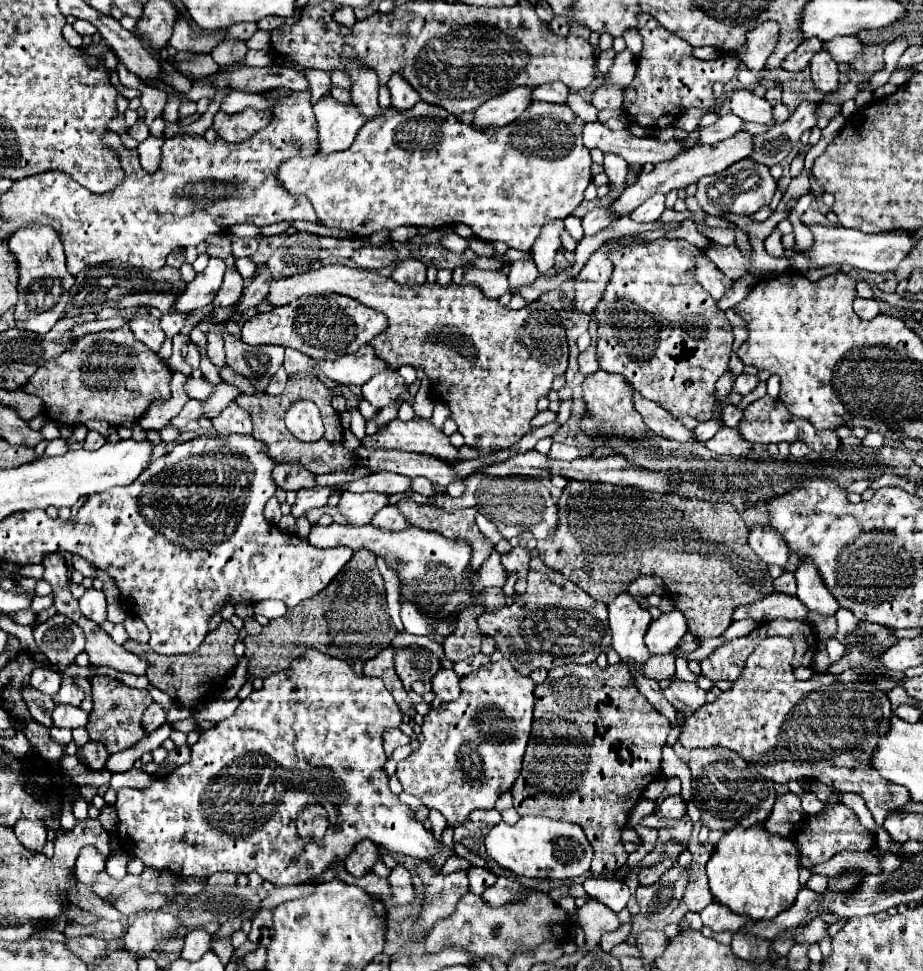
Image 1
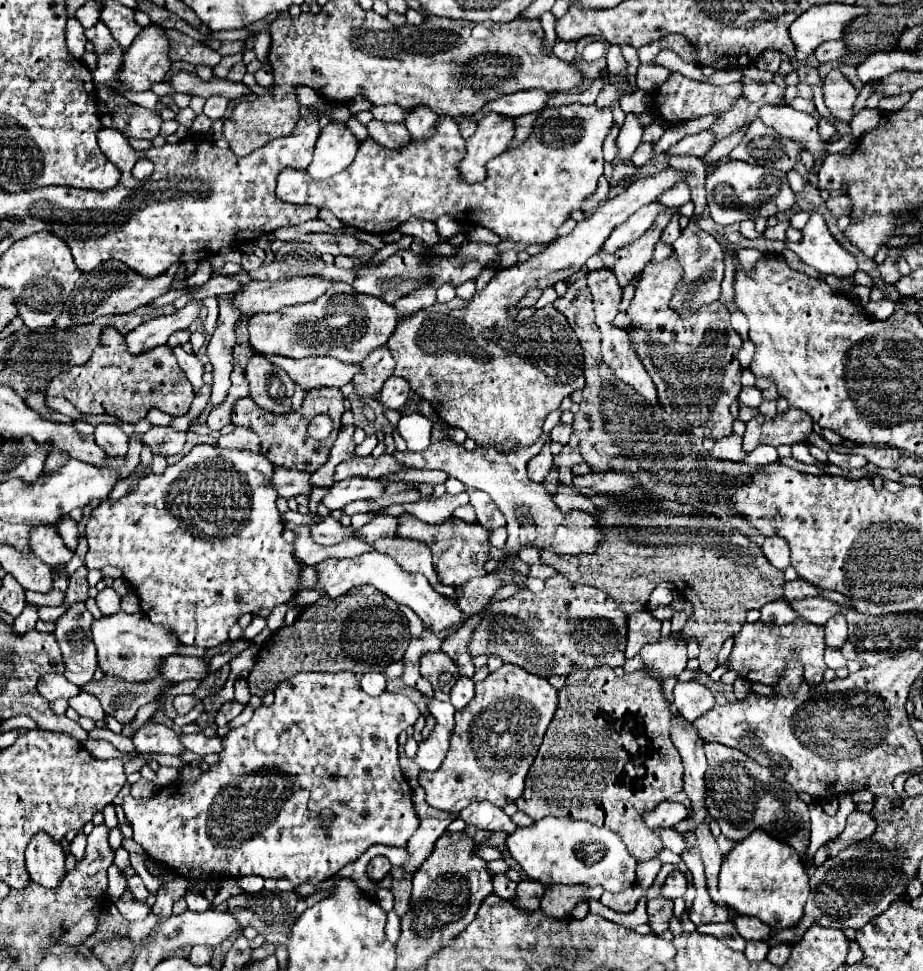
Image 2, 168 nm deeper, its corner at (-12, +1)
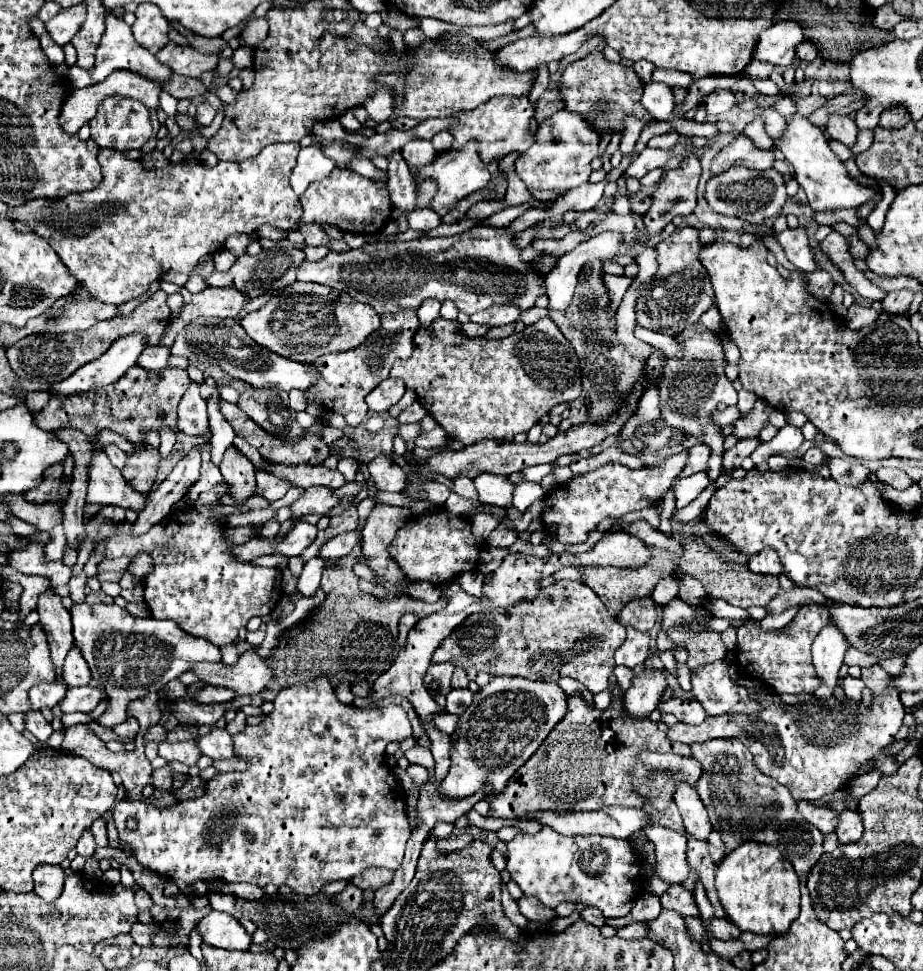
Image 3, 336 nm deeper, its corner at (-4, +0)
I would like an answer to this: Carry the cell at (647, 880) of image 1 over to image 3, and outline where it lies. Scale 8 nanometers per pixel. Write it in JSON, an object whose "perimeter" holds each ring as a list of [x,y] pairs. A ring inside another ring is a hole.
{"perimeter":[[[672,884],[670,890],[660,898],[660,902],[666,910],[676,910],[682,918],[688,918],[688,916],[698,918],[700,916],[692,892],[686,890],[682,884]]]}

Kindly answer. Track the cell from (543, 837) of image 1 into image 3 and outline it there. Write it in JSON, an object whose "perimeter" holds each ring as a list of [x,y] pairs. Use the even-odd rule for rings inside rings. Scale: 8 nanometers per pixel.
{"perimeter":[[[544,826],[534,836],[520,834],[514,840],[510,840],[506,858],[508,858],[506,870],[510,872],[510,878],[522,888],[526,896],[536,896],[548,908],[556,908],[560,902],[596,906],[604,914],[604,918],[626,916],[632,910],[644,880],[642,856],[638,856],[632,850],[630,840],[610,836],[562,836],[548,826]]]}

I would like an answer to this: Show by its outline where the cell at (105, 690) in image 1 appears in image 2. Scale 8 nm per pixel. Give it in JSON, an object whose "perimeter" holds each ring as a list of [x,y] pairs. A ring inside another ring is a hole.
{"perimeter":[[[146,721],[134,735],[132,743],[138,753],[168,753],[168,755],[180,755],[184,749],[178,741],[178,735],[174,729],[168,729],[166,725],[160,725],[156,721]]]}

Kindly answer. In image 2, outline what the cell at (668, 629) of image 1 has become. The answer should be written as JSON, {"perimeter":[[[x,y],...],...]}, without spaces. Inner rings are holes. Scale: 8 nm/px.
{"perimeter":[[[668,635],[658,639],[658,643],[646,645],[646,649],[640,651],[640,657],[644,659],[646,669],[654,669],[660,677],[668,675],[680,675],[686,669],[686,637],[680,635]]]}

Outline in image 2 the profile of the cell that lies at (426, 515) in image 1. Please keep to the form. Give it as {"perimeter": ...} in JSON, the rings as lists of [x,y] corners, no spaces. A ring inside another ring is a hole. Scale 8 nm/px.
{"perimeter":[[[402,513],[398,519],[400,519],[400,531],[398,531],[400,537],[410,537],[410,539],[424,541],[432,549],[434,567],[436,567],[440,583],[458,587],[458,585],[464,585],[466,581],[470,581],[474,577],[486,575],[484,565],[490,559],[492,545],[490,545],[490,539],[488,539],[490,531],[484,525],[466,523],[462,519],[456,521],[454,517],[448,517],[444,523],[430,525],[430,523],[424,523],[424,521],[416,519],[410,513]]]}

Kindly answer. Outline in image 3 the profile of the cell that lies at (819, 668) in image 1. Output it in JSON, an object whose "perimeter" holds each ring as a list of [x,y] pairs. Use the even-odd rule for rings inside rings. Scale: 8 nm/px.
{"perimeter":[[[848,675],[841,680],[841,686],[849,699],[856,703],[861,701],[862,690],[865,687],[861,679]]]}

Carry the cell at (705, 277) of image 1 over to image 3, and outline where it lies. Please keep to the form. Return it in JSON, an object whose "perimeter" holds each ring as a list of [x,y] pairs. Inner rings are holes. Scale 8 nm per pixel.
{"perimeter":[[[680,228],[662,242],[656,244],[658,250],[658,270],[656,274],[642,282],[636,300],[636,322],[642,328],[662,332],[666,336],[676,336],[688,326],[696,324],[698,318],[714,306],[714,290],[706,268],[698,262],[698,252],[702,244],[698,240],[696,228]]]}

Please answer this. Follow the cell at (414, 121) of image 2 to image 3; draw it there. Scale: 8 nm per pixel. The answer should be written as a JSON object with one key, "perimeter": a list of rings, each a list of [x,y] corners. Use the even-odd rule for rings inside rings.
{"perimeter":[[[410,140],[404,148],[402,148],[402,158],[406,158],[410,168],[420,168],[426,166],[430,162],[434,162],[436,158],[436,150],[432,146],[430,140]]]}

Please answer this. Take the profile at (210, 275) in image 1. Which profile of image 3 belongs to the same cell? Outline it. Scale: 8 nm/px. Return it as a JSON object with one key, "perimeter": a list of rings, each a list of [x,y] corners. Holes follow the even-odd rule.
{"perimeter":[[[130,334],[120,340],[116,340],[102,358],[82,366],[82,370],[76,370],[70,378],[58,382],[52,386],[54,396],[74,396],[84,394],[94,388],[102,388],[106,384],[114,384],[118,378],[126,374],[130,366],[138,360],[142,350],[146,348],[140,334]]]}

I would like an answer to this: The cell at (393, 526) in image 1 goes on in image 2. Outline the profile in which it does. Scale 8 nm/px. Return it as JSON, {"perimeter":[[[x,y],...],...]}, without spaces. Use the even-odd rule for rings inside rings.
{"perimeter":[[[376,515],[368,525],[358,529],[358,535],[368,543],[374,543],[380,537],[396,537],[398,535],[398,517]]]}

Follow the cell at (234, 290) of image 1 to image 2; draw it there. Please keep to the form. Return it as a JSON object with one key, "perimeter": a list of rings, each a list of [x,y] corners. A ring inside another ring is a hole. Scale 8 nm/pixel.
{"perimeter":[[[220,295],[218,297],[218,323],[214,329],[214,335],[208,343],[206,355],[210,363],[214,365],[214,383],[212,383],[212,395],[210,403],[218,405],[224,401],[228,389],[230,389],[230,371],[232,371],[232,347],[236,345],[236,331],[234,323],[238,319],[238,311],[230,305],[230,295]]]}

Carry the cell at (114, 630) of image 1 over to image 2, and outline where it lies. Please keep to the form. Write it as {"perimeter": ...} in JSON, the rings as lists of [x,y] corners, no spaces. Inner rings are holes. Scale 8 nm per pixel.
{"perimeter":[[[120,611],[116,615],[96,619],[92,623],[92,639],[98,649],[98,665],[102,667],[102,671],[106,675],[116,675],[132,683],[154,679],[158,675],[156,667],[160,659],[176,653],[176,645],[178,645],[178,639],[166,627],[152,625],[146,613],[142,611],[132,615]]]}

